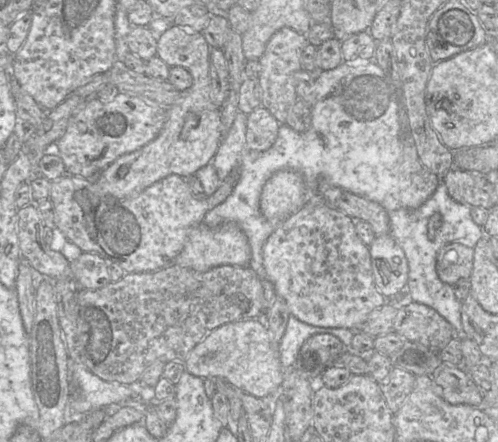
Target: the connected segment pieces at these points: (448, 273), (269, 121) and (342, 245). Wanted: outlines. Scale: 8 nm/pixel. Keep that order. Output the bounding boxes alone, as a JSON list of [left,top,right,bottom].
[[436,242,474,285],[247,106,280,151],[263,203,387,332]]

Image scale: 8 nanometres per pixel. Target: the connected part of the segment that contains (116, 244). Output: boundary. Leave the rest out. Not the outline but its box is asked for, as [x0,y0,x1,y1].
[49,168,239,273]

